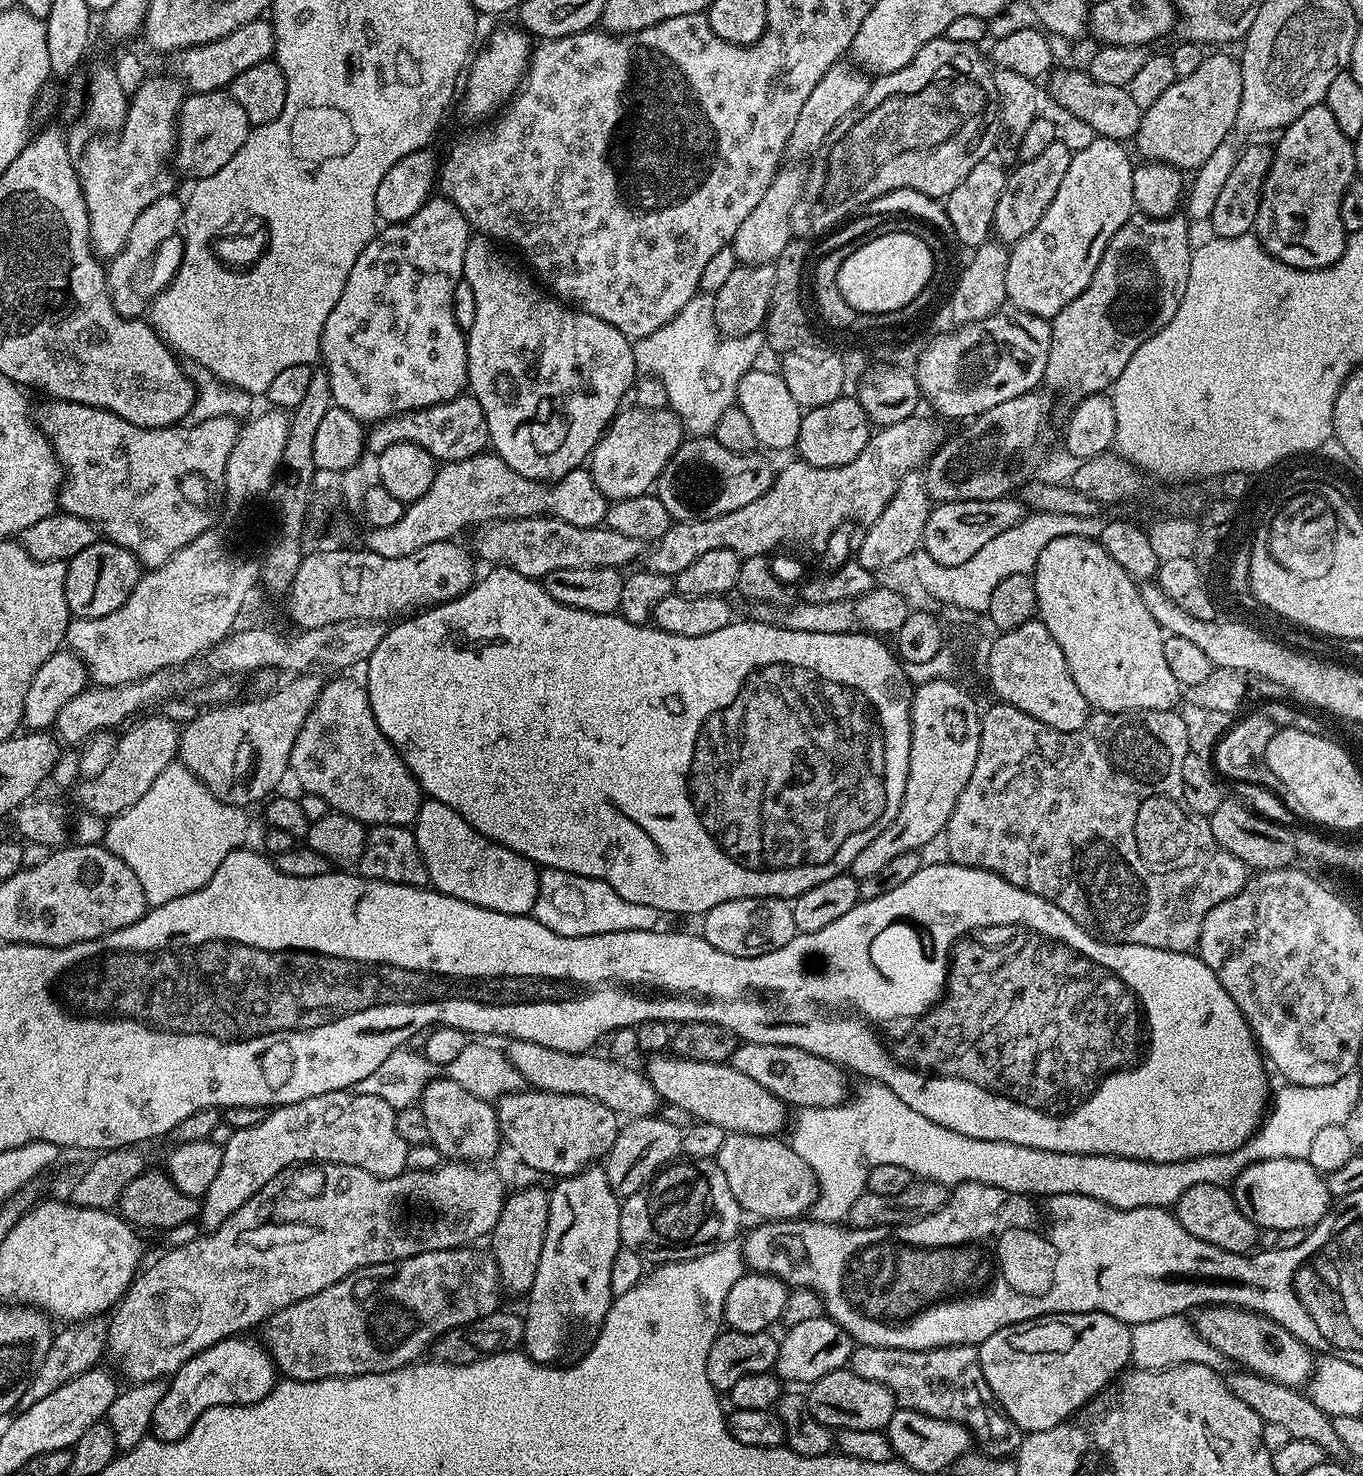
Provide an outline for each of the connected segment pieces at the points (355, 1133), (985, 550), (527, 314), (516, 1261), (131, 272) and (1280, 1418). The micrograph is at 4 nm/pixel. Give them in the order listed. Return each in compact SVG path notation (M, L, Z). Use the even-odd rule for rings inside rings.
M345 1090L282 1104L271 1109L258 1126L236 1130L234 1138L226 1142L218 1175L200 1200L198 1224L204 1227L201 1229L205 1233L218 1230L234 1210L254 1198L254 1194L258 1194L258 1190L262 1190L262 1186L266 1186L266 1182L270 1182L283 1168L301 1162L349 1164L375 1176L394 1178L406 1171L409 1147L398 1135L396 1109L374 1094Z
M1028 514L1022 522L1018 522L1018 526L1010 526L1010 530L997 534L991 542L982 546L978 554L974 554L960 566L939 565L923 550L912 553L910 565L912 564L912 572L926 595L933 596L948 608L961 608L975 614L984 614L990 606L990 594L994 594L994 586L998 586L1002 578L1010 578L1010 574L1035 572L1038 554L1046 550L1046 542L1054 542L1054 538L1059 536L1085 536L1095 540L1099 537L1104 523L1099 515L1075 517L1071 514Z
M479 234L473 235L466 246L464 255L464 279L474 290L474 326L466 330L468 342L468 388L471 395L478 398L488 423L488 438L495 455L501 456L518 474L531 480L555 482L570 470L581 467L591 457L594 446L600 441L604 431L608 429L617 412L621 411L626 397L631 393L637 379L638 369L634 362L633 341L622 335L610 322L602 322L602 318L594 318L590 314L579 311L559 299L553 298L547 291L540 292L541 285L527 271L523 272L516 264L511 264L502 253L496 252L497 245L491 239Z
M537 1186L516 1188L513 1193L505 1199L502 1214L498 1214L498 1222L490 1233L490 1255L496 1259L501 1289L523 1297L532 1291L538 1262L542 1262L542 1246L546 1242L546 1226L550 1218L550 1192L547 1187Z
M179 195L163 196L155 200L146 211L134 222L134 230L126 242L126 246L116 256L111 257L106 264L108 277L108 291L113 293L116 300L115 309L122 318L127 320L141 319L149 311L149 297L136 292L135 284L139 282L144 267L152 260L152 255L171 238L172 235L181 231L184 222L185 201L178 198Z
M1232 1371L1236 1372L1227 1373L1226 1376L1228 1388L1238 1399L1246 1402L1246 1406L1250 1406L1250 1410L1254 1410L1254 1414L1258 1414L1258 1418L1265 1424L1275 1422L1286 1430L1290 1430L1292 1438L1304 1438L1309 1442L1318 1442L1318 1446L1322 1446L1325 1457L1340 1458L1345 1455L1342 1442L1332 1425L1332 1417L1324 1413L1318 1406L1314 1406L1312 1399L1300 1388L1287 1388L1278 1382L1259 1376L1257 1372Z

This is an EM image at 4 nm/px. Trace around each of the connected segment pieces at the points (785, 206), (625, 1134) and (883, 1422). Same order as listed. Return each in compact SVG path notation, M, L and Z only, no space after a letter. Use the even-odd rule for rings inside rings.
M786 166L777 171L766 194L762 194L758 206L750 210L750 215L742 221L742 226L738 226L738 234L734 234L732 239L730 245L732 253L736 255L741 265L769 264L775 261L778 254L782 254L782 250L794 236L790 214L804 195L805 183L806 176L803 171L800 173L798 169L786 168Z
M659 1115L629 1119L614 1138L614 1146L602 1161L610 1190L618 1197L634 1194L644 1187L662 1168L668 1167L681 1155L682 1129L660 1119Z
M845 1366L818 1378L807 1389L806 1399L810 1414L822 1422L822 1426L833 1430L874 1430L887 1429L890 1418L897 1410L894 1394L882 1382L870 1382L870 1378L858 1378L852 1369Z

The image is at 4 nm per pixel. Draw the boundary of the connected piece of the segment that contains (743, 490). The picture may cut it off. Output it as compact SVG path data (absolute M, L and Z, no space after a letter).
M711 435L692 436L685 439L683 444L674 450L670 462L662 470L662 474L656 479L654 495L670 510L673 521L705 520L706 518L718 518L722 514L730 514L730 510L742 510L742 506L750 506L754 498L762 498L766 490L770 490L774 479L774 467L766 457L760 456L759 451L735 452L726 450Z

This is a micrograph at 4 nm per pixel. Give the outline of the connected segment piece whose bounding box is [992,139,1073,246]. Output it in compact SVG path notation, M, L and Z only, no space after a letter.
M1057 139L1050 142L1050 147L1045 152L1029 160L1020 160L1015 165L1017 168L1008 172L1002 198L998 198L998 206L994 210L992 231L997 241L1008 246L1014 245L1026 238L1026 234L1030 234L1034 226L1038 226L1042 214L1046 214L1046 206L1050 206L1050 202L1054 202L1054 194L1058 194L1058 186L1062 186L1066 170L1070 170L1072 154L1073 152Z

